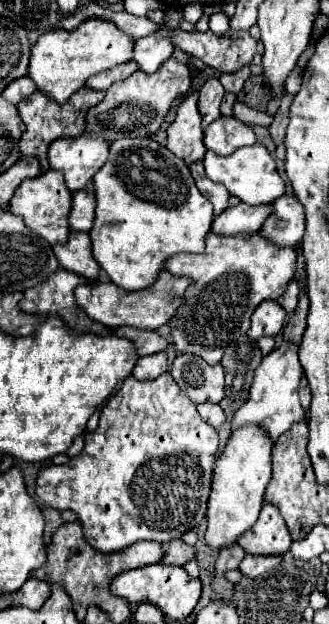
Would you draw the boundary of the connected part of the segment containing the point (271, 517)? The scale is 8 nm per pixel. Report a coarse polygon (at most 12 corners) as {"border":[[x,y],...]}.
{"border":[[266,501],[258,521],[240,535],[250,555],[282,555],[292,539]]}

